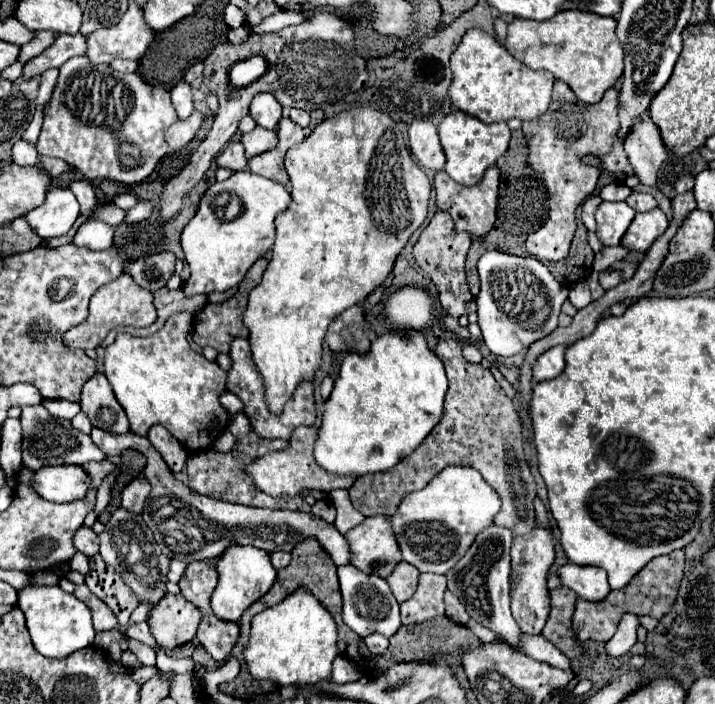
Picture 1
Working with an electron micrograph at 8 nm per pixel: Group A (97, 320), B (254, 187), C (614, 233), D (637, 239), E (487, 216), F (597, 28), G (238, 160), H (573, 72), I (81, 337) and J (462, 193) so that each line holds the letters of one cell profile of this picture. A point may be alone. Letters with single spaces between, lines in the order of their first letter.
A I
B
C
D
E J
F H
G

